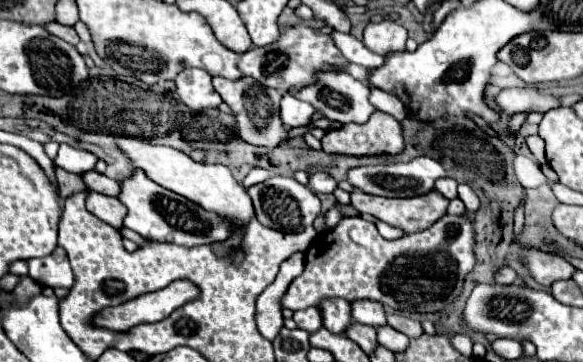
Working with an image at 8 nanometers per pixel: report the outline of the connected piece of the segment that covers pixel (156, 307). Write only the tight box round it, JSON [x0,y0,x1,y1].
[95,280,199,332]

